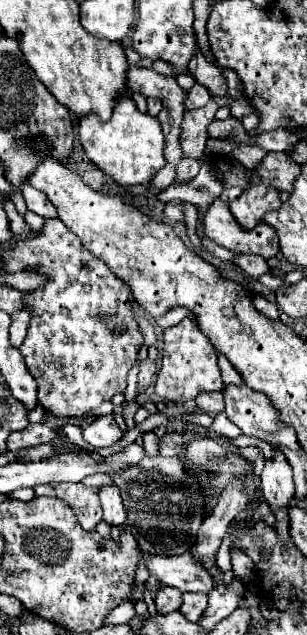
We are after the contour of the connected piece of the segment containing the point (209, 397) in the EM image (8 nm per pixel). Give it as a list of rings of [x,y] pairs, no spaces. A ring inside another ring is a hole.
[[[203,392],[195,398],[195,404],[201,412],[209,416],[217,416],[223,412],[223,394],[221,392]]]

